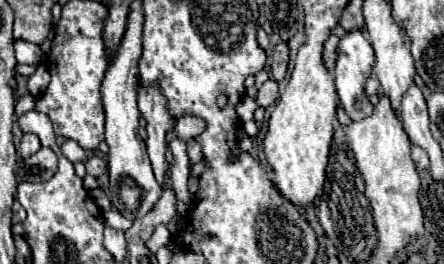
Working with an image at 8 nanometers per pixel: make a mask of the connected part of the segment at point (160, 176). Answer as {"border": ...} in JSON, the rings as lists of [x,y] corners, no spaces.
{"border":[[[137,88],[137,106],[141,116],[147,120],[147,154],[153,164],[153,172],[159,184],[165,180],[167,162],[165,152],[167,144],[165,138],[175,126],[175,118],[165,108],[165,98],[159,88]]]}

